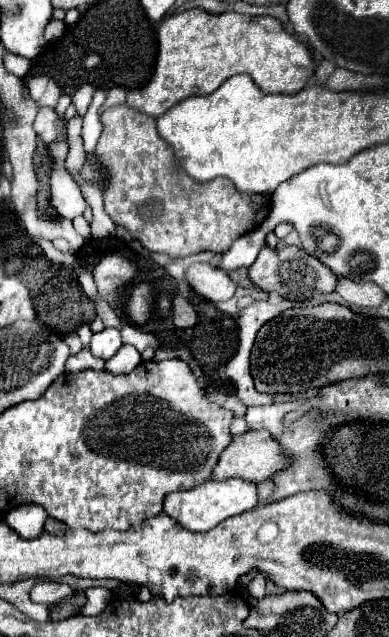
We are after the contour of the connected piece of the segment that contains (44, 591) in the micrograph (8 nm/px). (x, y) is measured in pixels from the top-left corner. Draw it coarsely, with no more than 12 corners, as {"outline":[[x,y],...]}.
{"outline":[[38,580],[30,600],[52,606],[74,594],[68,584]]}

